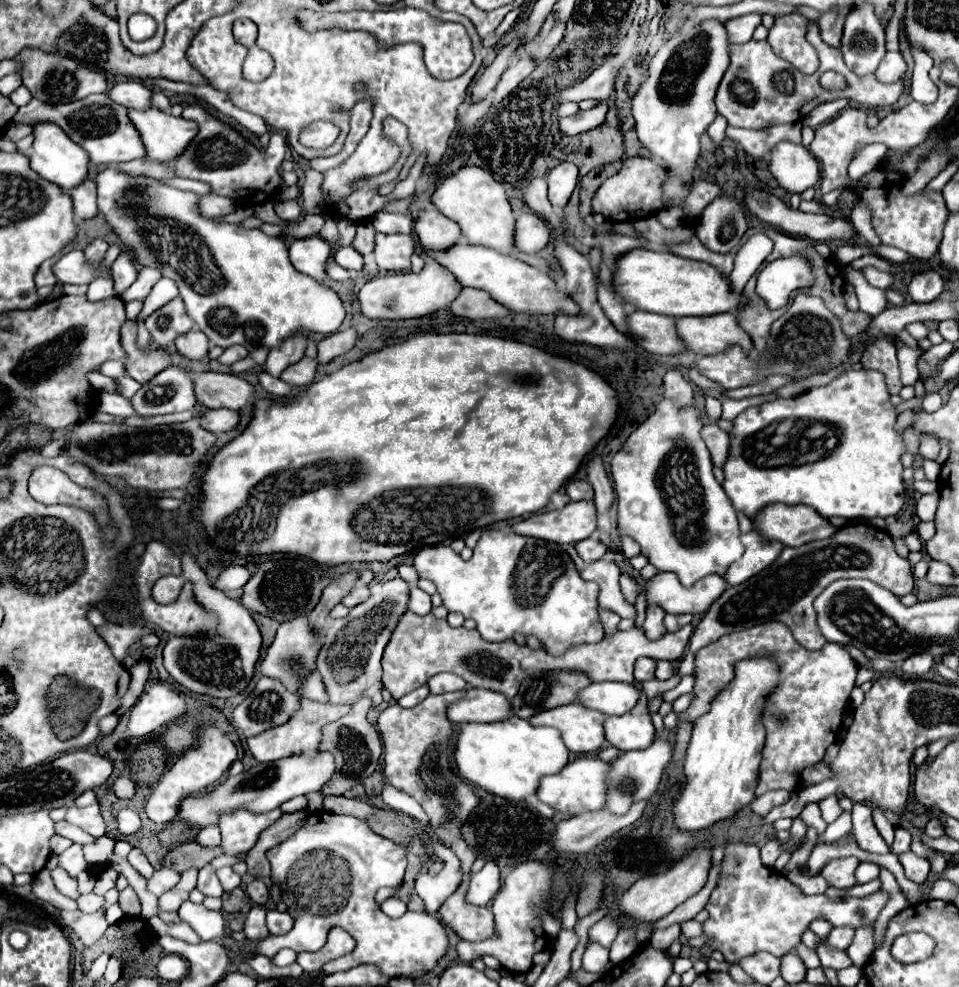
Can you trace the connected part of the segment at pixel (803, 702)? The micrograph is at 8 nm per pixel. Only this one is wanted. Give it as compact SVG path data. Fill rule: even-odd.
M760 623L744 631L736 631L720 637L716 643L706 645L696 653L694 661L694 697L690 707L680 713L680 719L694 723L696 717L710 709L710 701L728 685L734 677L734 663L748 657L772 655L782 669L782 679L776 691L770 695L762 721L766 727L766 745L762 751L760 781L756 795L764 795L772 789L794 791L800 781L800 773L824 759L830 743L834 743L844 711L850 701L850 693L856 687L858 665L850 657L848 649L840 643L826 643L820 651L804 649L792 635L792 631L780 623Z

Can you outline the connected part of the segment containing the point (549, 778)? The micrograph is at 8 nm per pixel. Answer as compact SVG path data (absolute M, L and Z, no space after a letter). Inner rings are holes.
M590 755L578 757L574 761L570 761L560 773L554 775L544 775L540 779L536 797L550 805L552 809L564 813L564 815L582 815L582 813L590 813L590 811L598 811L604 805L604 773L608 773L608 763L594 759Z

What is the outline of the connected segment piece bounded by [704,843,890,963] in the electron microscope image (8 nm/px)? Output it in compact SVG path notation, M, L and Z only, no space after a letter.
M730 843L726 847L718 887L712 891L710 901L706 903L706 911L710 913L710 917L704 921L704 933L710 939L708 945L712 949L722 951L726 961L730 961L730 963L736 963L744 957L758 953L758 951L768 951L768 953L770 951L786 951L786 953L790 953L802 941L802 933L808 929L808 925L818 917L830 921L834 927L838 927L838 925L862 927L866 923L874 923L890 899L890 895L884 893L882 889L868 895L868 897L862 897L862 899L830 899L826 895L804 895L782 873L764 867L756 849L758 849L756 845L748 845L748 843Z

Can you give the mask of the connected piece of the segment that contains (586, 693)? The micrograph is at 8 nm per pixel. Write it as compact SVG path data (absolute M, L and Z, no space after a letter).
M592 683L584 687L576 703L580 703L586 709L596 709L604 715L624 715L630 711L640 697L640 691L634 685L624 685L624 683Z

